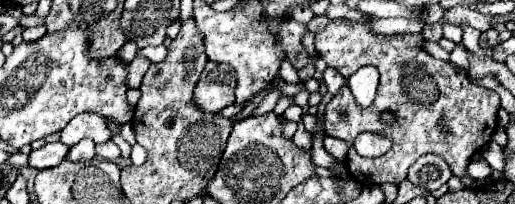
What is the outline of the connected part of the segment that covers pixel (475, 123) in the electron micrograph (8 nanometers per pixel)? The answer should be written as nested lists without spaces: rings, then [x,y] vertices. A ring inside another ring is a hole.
[[[333,20],[315,34],[315,48],[319,52],[319,58],[323,58],[329,68],[335,68],[345,80],[351,76],[351,72],[359,70],[365,64],[377,66],[381,74],[377,98],[371,102],[371,106],[361,108],[355,102],[349,86],[345,84],[325,108],[327,136],[353,144],[357,134],[373,130],[393,140],[391,150],[379,158],[363,158],[355,152],[353,146],[349,148],[347,168],[359,184],[369,184],[369,180],[373,184],[399,184],[401,180],[405,180],[407,170],[419,156],[433,152],[447,160],[451,172],[455,176],[461,176],[467,188],[475,186],[475,180],[467,176],[465,166],[469,164],[471,156],[481,150],[481,146],[491,142],[498,126],[499,96],[483,86],[471,84],[459,66],[429,56],[423,48],[417,46],[423,42],[425,38],[421,34],[377,34],[371,28],[371,20]],[[341,110],[347,112],[345,118],[341,116]],[[385,110],[393,112],[395,116],[395,122],[389,126],[383,126],[381,122],[381,114]]]

